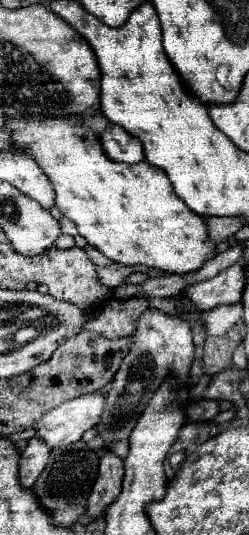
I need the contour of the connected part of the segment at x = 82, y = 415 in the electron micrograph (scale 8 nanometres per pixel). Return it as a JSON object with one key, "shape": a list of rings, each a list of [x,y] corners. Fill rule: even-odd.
{"shape":[[[102,391],[64,401],[60,407],[48,411],[40,421],[34,423],[36,437],[44,439],[52,449],[76,443],[80,441],[84,431],[100,421],[104,407],[106,393]]]}

